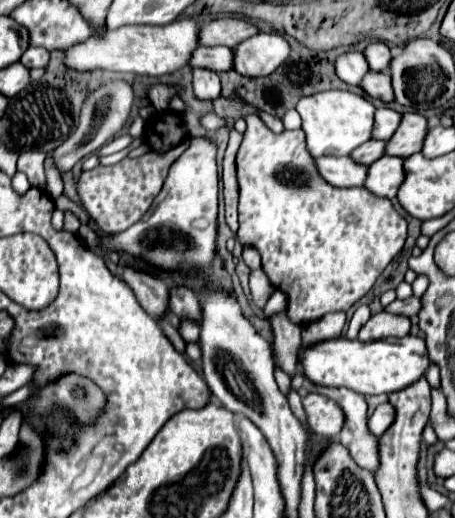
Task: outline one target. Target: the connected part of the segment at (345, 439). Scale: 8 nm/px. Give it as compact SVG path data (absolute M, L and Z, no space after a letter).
M310 385L312 393L322 393L324 397L336 401L340 409L344 411L344 427L338 435L338 441L350 451L354 461L364 467L374 471L378 465L376 457L376 437L372 437L366 429L366 399L364 395L348 389L328 389L320 385Z

